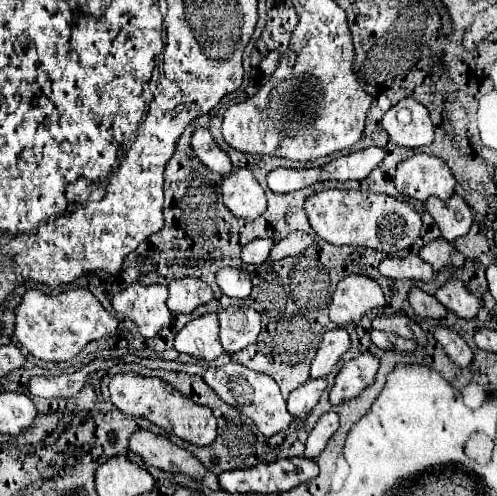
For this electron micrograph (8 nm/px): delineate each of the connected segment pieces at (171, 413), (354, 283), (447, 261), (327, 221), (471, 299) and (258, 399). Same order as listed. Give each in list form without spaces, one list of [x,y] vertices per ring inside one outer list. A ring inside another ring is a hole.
[[[124,372],[124,374],[114,374],[110,378],[110,400],[126,414],[134,416],[144,416],[150,422],[158,424],[166,432],[198,446],[208,446],[216,438],[216,418],[210,408],[200,406],[192,402],[186,396],[180,396],[172,384],[152,378],[152,376],[140,376],[136,372]]]
[[[350,274],[338,282],[330,302],[330,320],[336,326],[358,322],[368,310],[384,306],[384,294],[376,280],[360,274]]]
[[[436,238],[436,240],[428,242],[426,246],[420,248],[418,254],[422,260],[432,264],[434,270],[440,270],[442,266],[462,266],[464,264],[464,256],[458,254],[452,248],[452,244],[444,238]]]
[[[328,188],[314,192],[306,198],[304,210],[314,232],[334,246],[366,246],[386,254],[410,248],[420,236],[422,220],[420,214],[404,200],[388,194],[364,192],[364,190],[338,190]]]
[[[452,278],[444,286],[440,286],[436,290],[434,298],[462,318],[474,318],[480,308],[476,296],[472,296],[472,292],[468,292],[468,286],[456,278]]]
[[[148,358],[148,360],[138,360],[142,366],[146,368],[162,368],[162,370],[178,370],[178,372],[186,372],[186,374],[196,374],[202,376],[204,382],[230,406],[238,408],[240,412],[244,412],[248,418],[254,420],[254,424],[260,428],[260,432],[264,436],[272,436],[284,428],[288,428],[288,424],[292,422],[290,412],[286,410],[286,400],[280,394],[278,384],[262,372],[252,372],[248,368],[244,368],[242,364],[230,362],[226,366],[216,366],[216,368],[202,368],[198,364],[182,364],[182,362],[172,362],[172,360],[160,360],[160,358]]]

